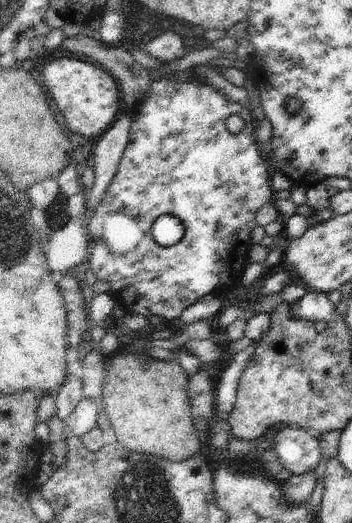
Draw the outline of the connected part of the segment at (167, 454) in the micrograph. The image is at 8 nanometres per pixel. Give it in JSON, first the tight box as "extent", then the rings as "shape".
{"extent":[103,352,203,463],"shape":[[[131,352],[110,356],[109,361],[109,376],[104,388],[103,403],[118,442],[132,451],[159,455],[177,463],[203,453],[203,440],[193,416],[191,376],[187,374],[187,369],[180,360],[157,360],[147,352]]]}

